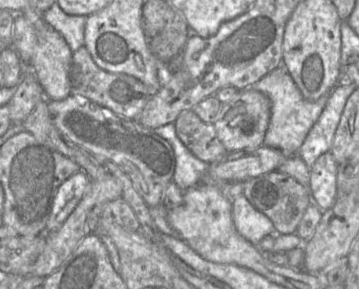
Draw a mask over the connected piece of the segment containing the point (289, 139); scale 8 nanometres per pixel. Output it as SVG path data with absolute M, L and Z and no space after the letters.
M282 65L254 83L251 88L265 94L271 104L270 120L264 136L263 145L278 149L286 156L297 155L308 132L322 113L332 90L316 101L307 101L303 98L292 77Z

